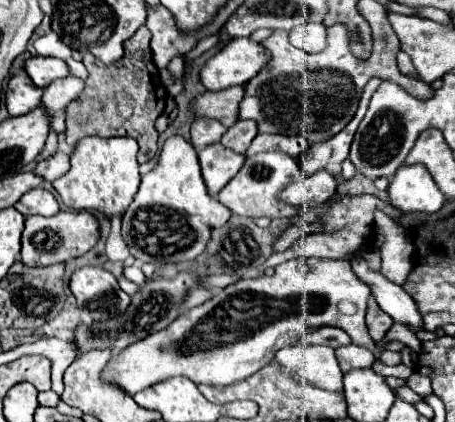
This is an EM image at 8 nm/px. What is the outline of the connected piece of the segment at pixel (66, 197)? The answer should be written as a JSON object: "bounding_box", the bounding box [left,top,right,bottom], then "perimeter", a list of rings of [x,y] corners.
{"bounding_box":[52,137,140,217],"perimeter":[[[82,137],[70,153],[70,171],[52,185],[62,201],[72,209],[98,209],[108,217],[124,213],[140,185],[138,171],[138,143],[130,137]]]}

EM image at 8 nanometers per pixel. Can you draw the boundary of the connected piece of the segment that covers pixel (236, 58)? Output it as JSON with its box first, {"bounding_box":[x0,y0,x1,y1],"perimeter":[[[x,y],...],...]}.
{"bounding_box":[200,37,270,91],"perimeter":[[[248,37],[232,39],[200,69],[200,83],[208,91],[222,91],[248,83],[270,59],[270,53]]]}

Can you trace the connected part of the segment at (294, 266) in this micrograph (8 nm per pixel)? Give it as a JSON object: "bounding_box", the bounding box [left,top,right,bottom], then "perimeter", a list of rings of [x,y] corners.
{"bounding_box":[102,259,380,395],"perimeter":[[[292,259],[282,265],[276,265],[274,275],[262,275],[254,279],[240,279],[234,285],[224,287],[218,295],[208,299],[206,303],[192,307],[184,311],[170,327],[156,331],[154,335],[148,335],[146,339],[140,339],[138,343],[132,343],[124,351],[120,351],[106,371],[102,373],[102,379],[108,383],[120,385],[126,393],[134,395],[162,379],[170,379],[174,375],[184,375],[196,385],[208,383],[208,385],[230,385],[238,383],[262,367],[266,367],[274,355],[288,345],[302,343],[302,337],[310,331],[316,331],[320,327],[340,327],[344,329],[356,345],[366,345],[372,349],[376,360],[380,353],[372,339],[368,339],[368,329],[364,323],[366,315],[366,303],[370,297],[370,287],[362,283],[350,269],[348,261],[332,261],[332,259]]]}

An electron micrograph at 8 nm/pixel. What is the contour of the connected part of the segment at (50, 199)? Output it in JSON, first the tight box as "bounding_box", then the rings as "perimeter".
{"bounding_box":[14,187,60,217],"perimeter":[[[36,187],[36,189],[28,191],[14,207],[24,217],[28,217],[28,215],[44,215],[44,217],[50,217],[50,215],[54,215],[54,213],[60,211],[56,197],[50,191],[42,189],[42,187]]]}

